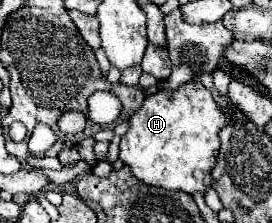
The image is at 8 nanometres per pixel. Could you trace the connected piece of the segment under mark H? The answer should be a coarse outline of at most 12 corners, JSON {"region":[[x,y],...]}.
{"region":[[204,84],[146,96],[120,160],[206,192],[226,116]]}

